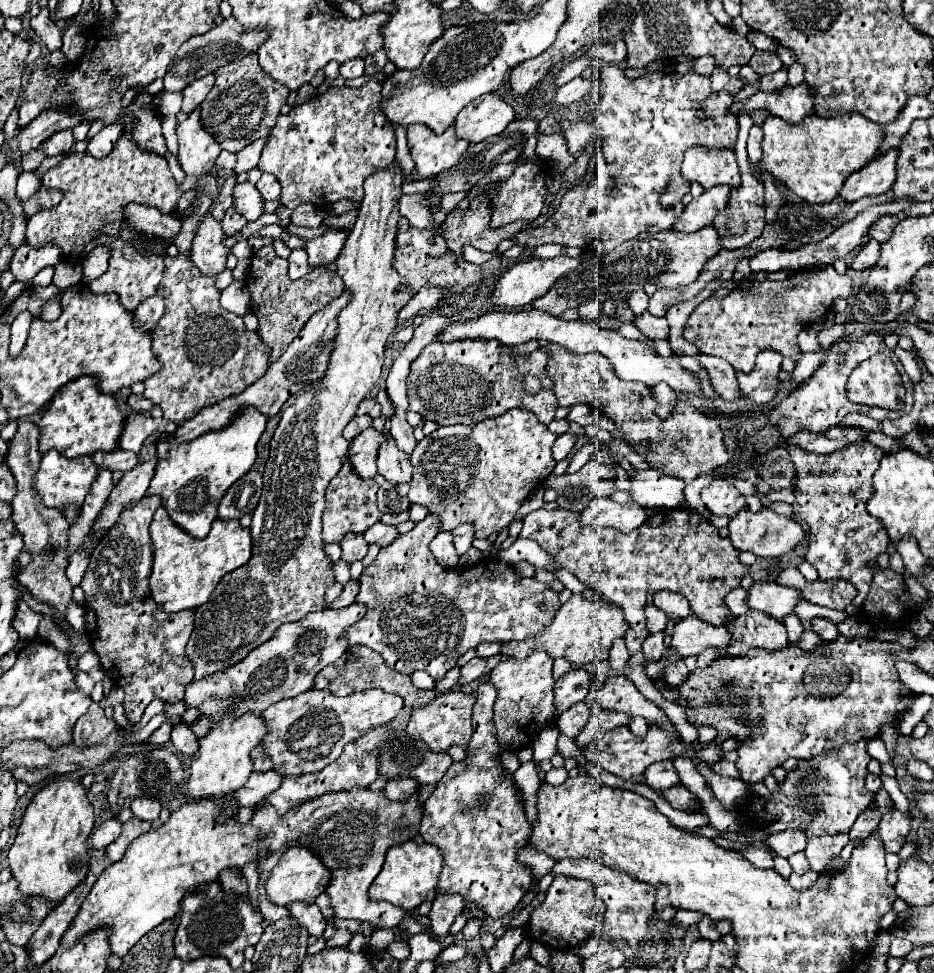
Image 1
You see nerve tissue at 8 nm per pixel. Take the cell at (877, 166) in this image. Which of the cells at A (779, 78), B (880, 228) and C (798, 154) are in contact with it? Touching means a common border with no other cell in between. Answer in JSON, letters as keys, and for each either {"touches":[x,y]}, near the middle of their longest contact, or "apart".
{"A":"apart","B":"apart","C":{"touches":[855,171]}}

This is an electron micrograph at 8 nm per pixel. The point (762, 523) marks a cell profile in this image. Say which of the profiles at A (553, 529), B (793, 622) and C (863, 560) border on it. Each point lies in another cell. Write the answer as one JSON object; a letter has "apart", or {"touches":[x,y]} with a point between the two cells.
{"A":{"touches":[731,544]},"B":"apart","C":{"touches":[800,521]}}

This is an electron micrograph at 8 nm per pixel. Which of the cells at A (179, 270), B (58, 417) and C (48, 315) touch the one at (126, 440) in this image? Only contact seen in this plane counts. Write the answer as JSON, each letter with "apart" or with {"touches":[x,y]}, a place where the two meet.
{"A":{"touches":[169,420]},"B":{"touches":[121,433]},"C":"apart"}

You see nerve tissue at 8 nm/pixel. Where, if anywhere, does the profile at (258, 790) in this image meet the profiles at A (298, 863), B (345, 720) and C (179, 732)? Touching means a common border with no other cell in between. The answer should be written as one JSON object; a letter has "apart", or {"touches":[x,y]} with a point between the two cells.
{"A":"apart","B":{"touches":[279,772]},"C":"apart"}

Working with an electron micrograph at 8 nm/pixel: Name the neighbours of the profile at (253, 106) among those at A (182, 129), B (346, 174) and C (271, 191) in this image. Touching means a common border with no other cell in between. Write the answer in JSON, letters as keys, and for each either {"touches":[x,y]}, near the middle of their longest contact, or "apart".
{"A":{"touches":[206,130]},"B":{"touches":[273,127]},"C":"apart"}

